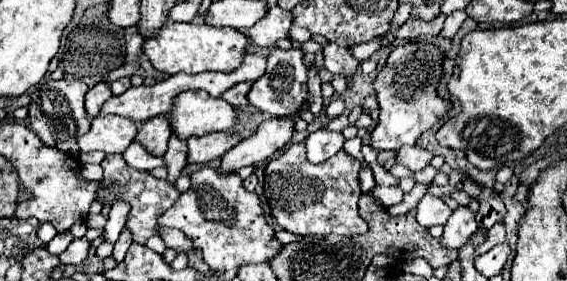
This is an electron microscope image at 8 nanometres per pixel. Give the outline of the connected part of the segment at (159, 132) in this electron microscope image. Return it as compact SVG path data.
M155 116L155 118L139 124L139 132L137 132L135 140L139 144L143 144L147 148L147 152L151 152L153 156L163 156L167 152L169 136L171 136L171 124L169 124L167 116Z

